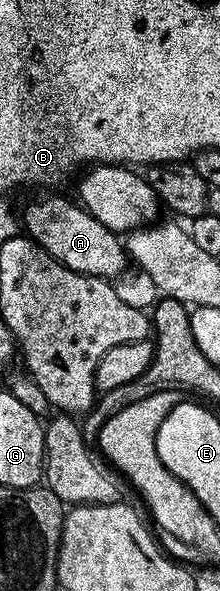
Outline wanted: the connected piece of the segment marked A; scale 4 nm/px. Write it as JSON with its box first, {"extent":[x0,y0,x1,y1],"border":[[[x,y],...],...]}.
{"extent":[22,197,130,279],"border":[[[44,197],[41,201],[32,201],[22,213],[22,225],[26,228],[27,236],[31,237],[40,248],[45,249],[56,261],[61,261],[70,271],[78,271],[82,275],[91,277],[102,277],[105,279],[116,279],[116,276],[130,265],[130,258],[125,242],[117,234],[112,233],[94,215],[90,215],[83,205],[67,201],[64,197]]]}

